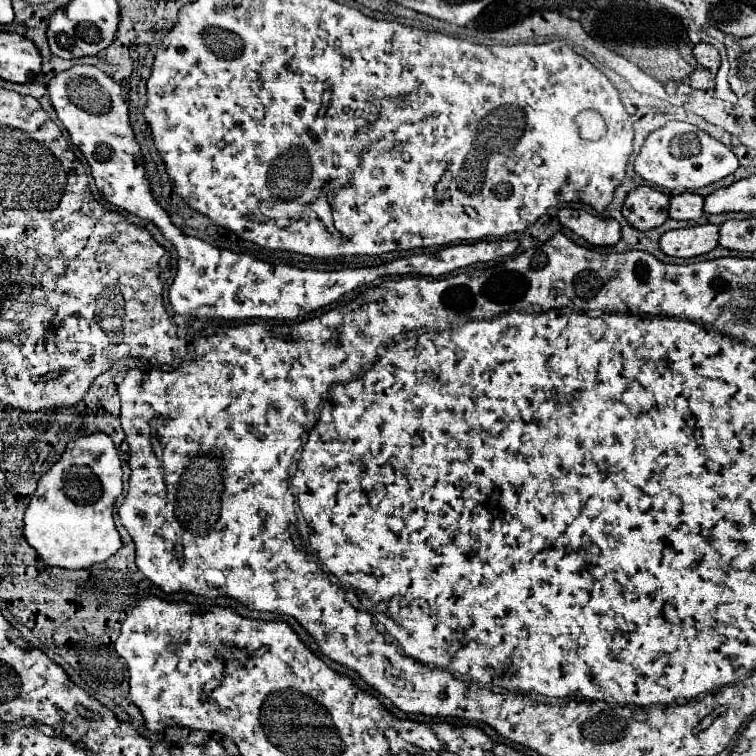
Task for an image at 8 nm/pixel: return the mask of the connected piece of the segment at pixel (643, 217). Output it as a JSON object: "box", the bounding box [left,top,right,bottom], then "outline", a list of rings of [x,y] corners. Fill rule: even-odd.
{"box":[622,187,670,231],"outline":[[[634,187],[624,201],[622,215],[634,229],[646,231],[668,219],[668,205],[670,197],[654,187]]]}

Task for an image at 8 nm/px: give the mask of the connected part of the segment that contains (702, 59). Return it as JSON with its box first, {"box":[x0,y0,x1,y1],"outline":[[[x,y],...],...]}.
{"box":[694,43,720,71],"outline":[[[698,43],[694,47],[694,57],[702,67],[708,67],[712,71],[716,71],[720,67],[720,55],[718,55],[716,47],[710,43]]]}

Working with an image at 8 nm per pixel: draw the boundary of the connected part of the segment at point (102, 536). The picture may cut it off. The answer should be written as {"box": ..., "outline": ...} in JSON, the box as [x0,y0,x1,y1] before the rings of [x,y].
{"box":[24,433,122,569],"outline":[[[92,433],[68,443],[60,461],[38,481],[38,489],[26,507],[24,537],[36,551],[38,559],[50,567],[64,569],[90,569],[94,563],[110,559],[120,547],[120,535],[116,531],[112,509],[122,493],[122,461],[106,433]]]}

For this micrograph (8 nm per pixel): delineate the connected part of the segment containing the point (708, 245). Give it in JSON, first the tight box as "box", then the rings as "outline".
{"box":[660,223,718,259],"outline":[[[706,223],[686,229],[672,229],[660,237],[660,249],[670,257],[690,259],[712,251],[718,245],[718,225]]]}

